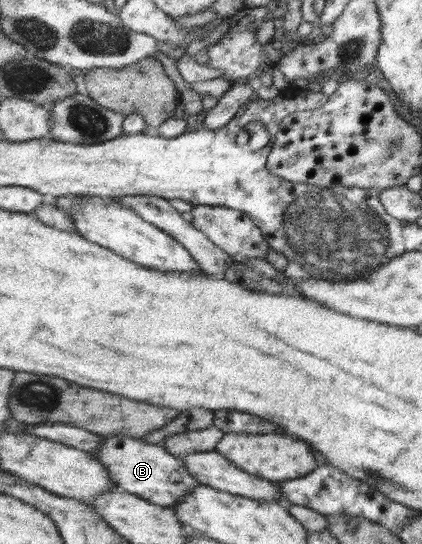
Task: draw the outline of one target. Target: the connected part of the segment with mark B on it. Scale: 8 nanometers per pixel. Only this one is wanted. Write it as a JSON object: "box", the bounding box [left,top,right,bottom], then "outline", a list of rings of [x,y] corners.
{"box":[94,435,202,507],"outline":[[[131,435],[108,436],[100,453],[94,456],[109,469],[111,478],[119,489],[164,507],[174,507],[195,487],[202,485],[190,475],[181,456],[168,452],[164,445],[146,443],[143,439],[135,439]]]}

